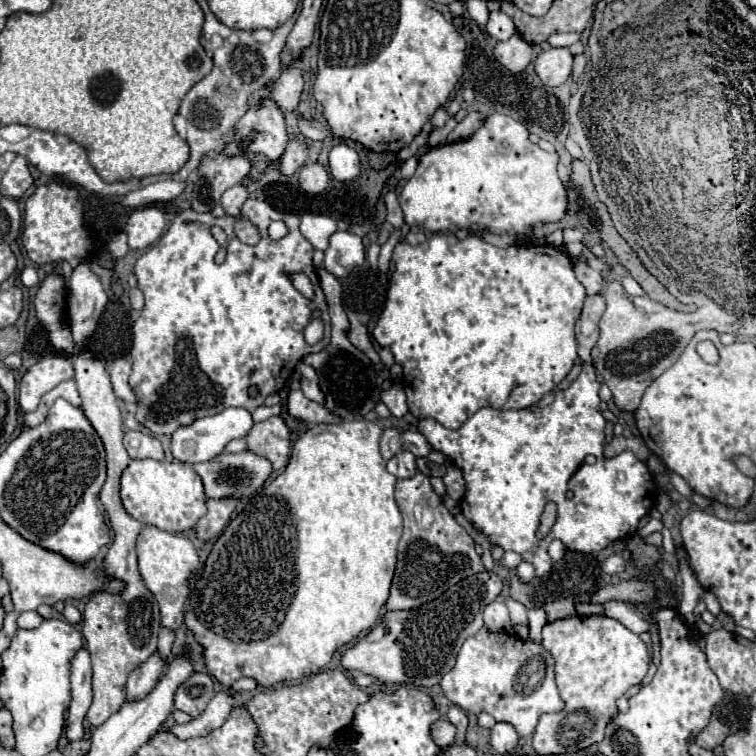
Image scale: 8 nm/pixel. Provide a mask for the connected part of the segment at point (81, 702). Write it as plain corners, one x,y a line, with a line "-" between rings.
83,647
71,659
71,691
73,691
73,701
69,707
65,733
69,741
77,741
83,739
85,735
83,719
91,705
91,659
89,651

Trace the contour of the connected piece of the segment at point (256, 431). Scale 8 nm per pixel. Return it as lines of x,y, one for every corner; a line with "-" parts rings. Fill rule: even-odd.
269,417
263,423
255,423
245,437
247,449
259,457
271,461
273,471
279,471
287,465
291,453
289,429
281,417

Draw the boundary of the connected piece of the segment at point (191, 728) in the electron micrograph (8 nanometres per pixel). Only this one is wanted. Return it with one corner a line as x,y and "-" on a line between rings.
219,691
207,705
207,709
203,711
203,715
199,715
197,719
193,719
187,725
175,725
169,731
175,733
179,739
191,739
191,737
201,737
211,733
213,729
221,727
229,713
233,711
233,695
227,691

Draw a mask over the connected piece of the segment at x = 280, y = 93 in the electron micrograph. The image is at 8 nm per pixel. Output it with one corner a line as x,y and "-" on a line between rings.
293,61
287,69
283,69
281,77
275,81
275,89
271,89
271,97
283,111
295,111
299,105
299,95
303,91
303,75
301,61

